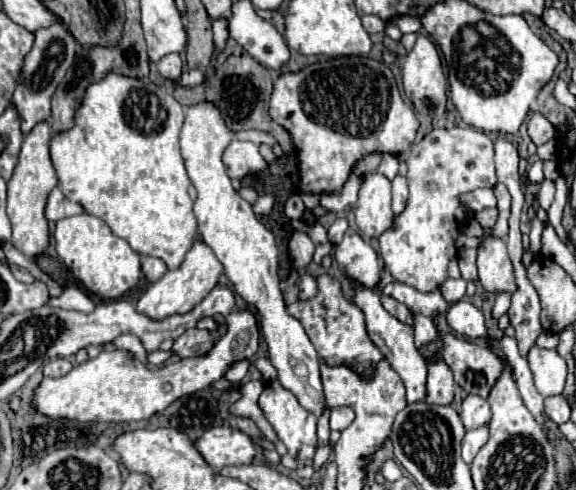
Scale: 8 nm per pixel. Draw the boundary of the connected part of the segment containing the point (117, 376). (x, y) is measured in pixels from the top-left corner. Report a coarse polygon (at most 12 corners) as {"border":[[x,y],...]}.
{"border":[[233,311],[205,357],[157,369],[101,351],[43,377],[31,407],[49,419],[129,423],[219,381],[259,347]]}

